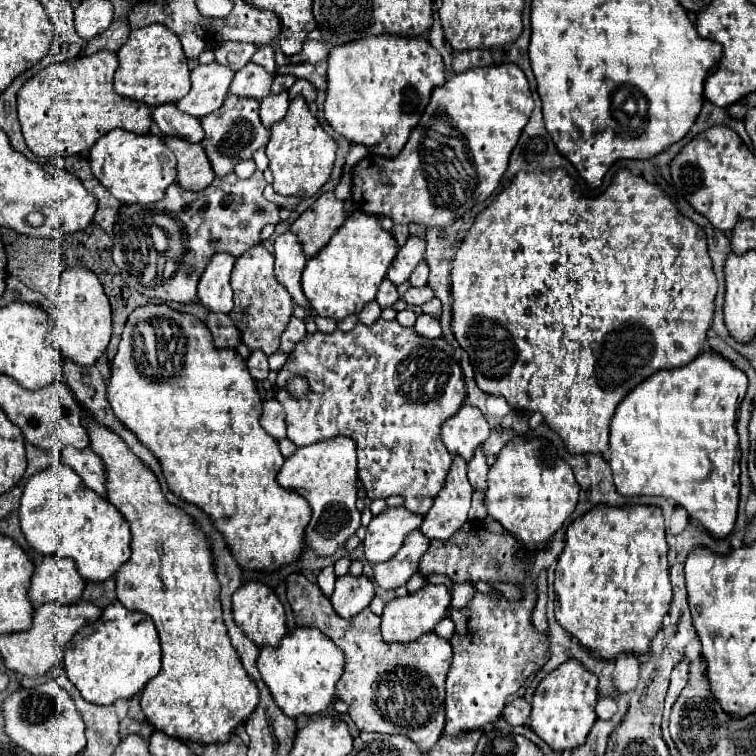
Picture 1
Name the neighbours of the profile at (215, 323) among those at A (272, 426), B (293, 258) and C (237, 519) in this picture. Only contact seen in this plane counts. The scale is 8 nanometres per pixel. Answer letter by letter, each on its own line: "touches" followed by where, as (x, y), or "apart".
A: apart
B: apart
C: touches (213, 340)

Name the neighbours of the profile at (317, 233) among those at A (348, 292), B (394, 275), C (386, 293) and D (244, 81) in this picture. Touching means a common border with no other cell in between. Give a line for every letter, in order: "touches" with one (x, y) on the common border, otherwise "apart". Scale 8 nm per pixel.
A: touches (329, 240)
B: apart
C: apart
D: apart

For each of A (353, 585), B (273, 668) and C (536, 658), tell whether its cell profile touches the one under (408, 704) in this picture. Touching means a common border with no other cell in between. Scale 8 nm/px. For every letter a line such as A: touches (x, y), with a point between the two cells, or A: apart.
A: touches (342, 615)
B: touches (335, 645)
C: touches (444, 686)

